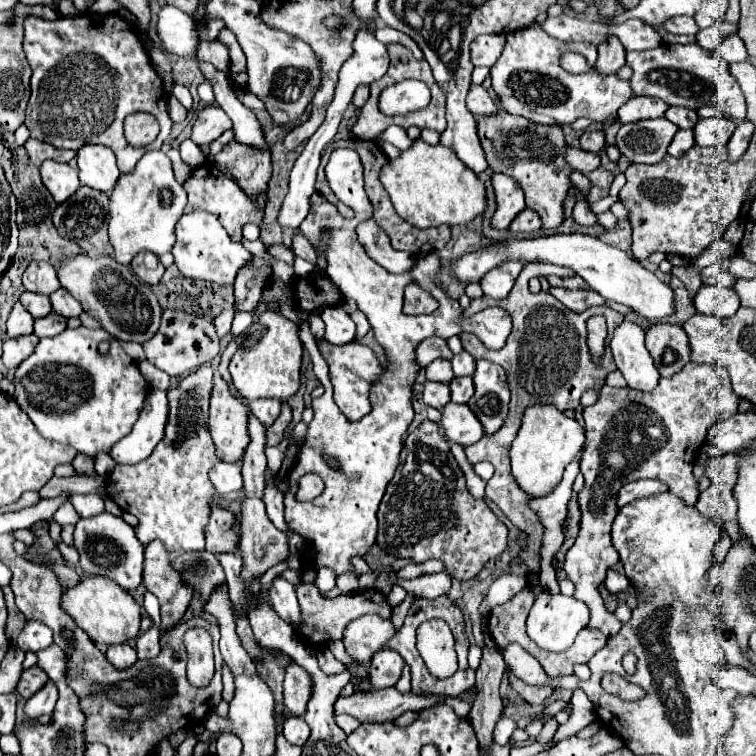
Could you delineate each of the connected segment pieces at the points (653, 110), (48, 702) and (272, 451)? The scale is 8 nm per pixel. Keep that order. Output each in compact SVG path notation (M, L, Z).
M632 97L626 105L620 107L620 123L634 123L642 119L658 119L666 113L668 105L656 97Z
M48 681L34 697L26 701L24 713L28 715L28 719L38 719L38 715L44 715L44 713L50 715L54 711L56 699L58 699L58 689L52 681Z
M284 439L280 445L276 445L276 447L266 447L268 467L270 467L272 471L276 471L276 469L282 467L282 461L284 461L286 451L288 451L288 441L286 441L286 439Z

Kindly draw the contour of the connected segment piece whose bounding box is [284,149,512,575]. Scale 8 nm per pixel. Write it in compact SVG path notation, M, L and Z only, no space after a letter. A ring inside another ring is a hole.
M334 149L325 167L325 175L336 197L342 203L350 205L356 217L344 219L332 203L328 203L322 195L316 193L310 201L310 213L300 225L300 231L308 237L308 241L314 247L318 245L318 233L322 233L324 229L332 231L332 245L326 249L326 257L328 257L326 273L340 287L342 295L354 299L358 309L368 317L374 329L374 337L384 347L388 357L388 365L384 367L384 373L380 375L380 379L376 379L376 383L370 389L372 411L356 423L348 421L334 403L328 365L316 347L314 335L310 333L306 313L296 307L296 313L304 319L300 327L300 339L310 351L314 373L324 385L324 395L312 401L314 419L308 425L308 439L306 445L300 449L296 467L292 467L292 471L288 473L288 491L284 493L284 507L286 507L284 517L290 529L300 533L308 543L312 543L318 549L316 567L330 567L336 571L336 575L340 575L340 573L352 573L354 567L350 565L350 557L352 555L364 557L376 541L376 529L378 529L376 511L384 497L386 485L390 483L398 467L402 435L406 433L408 425L414 419L412 385L418 371L422 369L416 363L416 347L428 337L448 339L460 333L473 333L484 341L486 347L500 349L512 331L512 319L504 309L499 307L487 308L473 317L464 317L460 311L460 303L456 299L440 301L440 307L430 315L406 315L402 307L404 307L404 287L410 283L410 273L400 273L400 275L388 273L384 267L372 261L366 255L364 247L360 247L360 243L356 241L356 233L354 233L356 225L372 215L372 205L364 191L362 163L358 153L354 149ZM322 455L336 457L340 463L340 471L328 467ZM306 473L318 473L324 479L326 489L314 501L298 503L294 497L298 479Z

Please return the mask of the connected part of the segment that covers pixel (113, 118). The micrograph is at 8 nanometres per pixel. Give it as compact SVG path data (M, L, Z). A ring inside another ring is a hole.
M82 13L56 21L26 17L24 53L32 69L32 95L26 109L30 137L72 151L88 143L110 147L122 173L130 173L144 153L160 149L172 129L166 111L168 95L142 37L136 33L138 29L118 13ZM132 113L150 113L158 119L160 135L154 143L132 147L124 139L122 123Z

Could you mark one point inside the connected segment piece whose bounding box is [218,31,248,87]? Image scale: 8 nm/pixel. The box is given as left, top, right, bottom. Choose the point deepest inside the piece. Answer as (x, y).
(237, 70)

